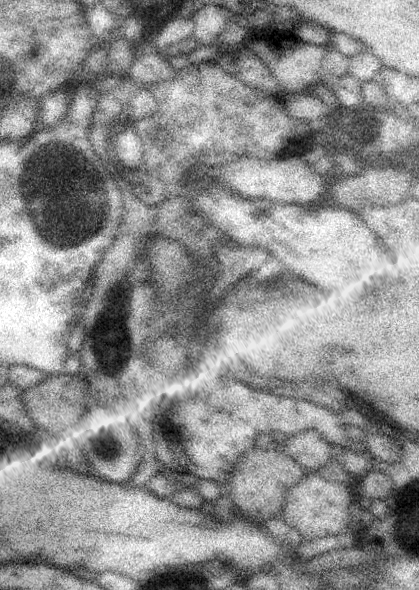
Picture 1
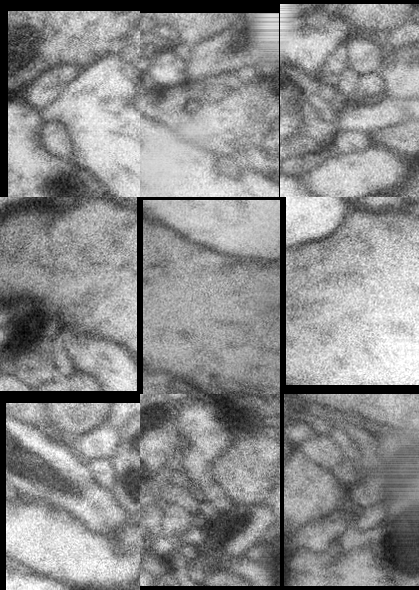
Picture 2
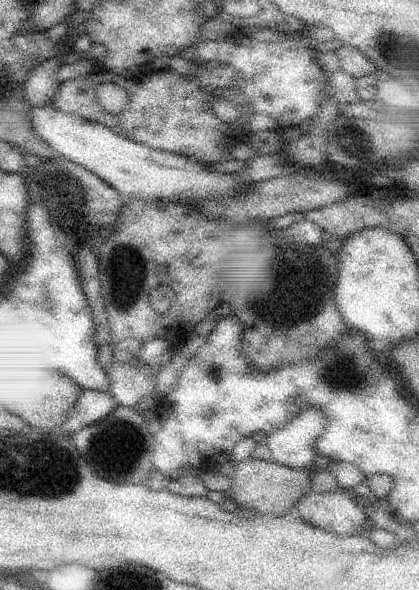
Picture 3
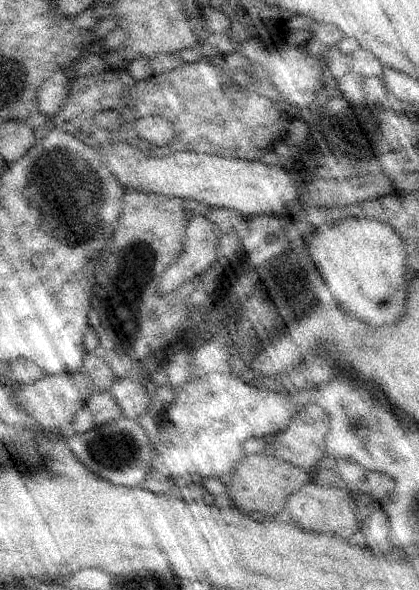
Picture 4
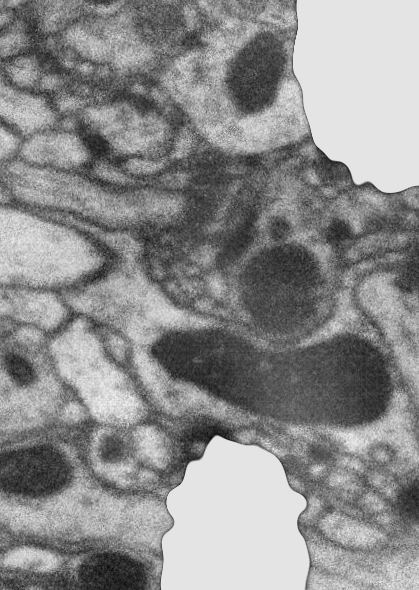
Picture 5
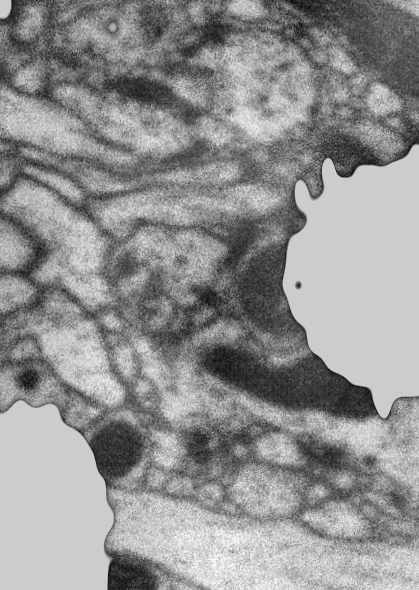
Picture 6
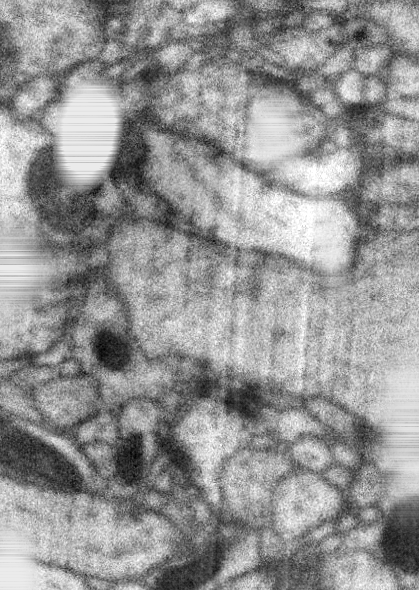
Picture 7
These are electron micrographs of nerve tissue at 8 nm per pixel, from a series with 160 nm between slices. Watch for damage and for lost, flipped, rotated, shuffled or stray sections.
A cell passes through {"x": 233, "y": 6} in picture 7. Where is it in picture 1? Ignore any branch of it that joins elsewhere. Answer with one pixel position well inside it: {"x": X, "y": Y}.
{"x": 209, "y": 20}

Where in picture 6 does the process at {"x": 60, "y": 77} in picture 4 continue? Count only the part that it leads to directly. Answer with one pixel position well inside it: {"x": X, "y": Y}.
{"x": 32, "y": 79}

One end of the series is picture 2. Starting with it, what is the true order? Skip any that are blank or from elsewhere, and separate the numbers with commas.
2, 7, 1, 4, 3, 6, 5

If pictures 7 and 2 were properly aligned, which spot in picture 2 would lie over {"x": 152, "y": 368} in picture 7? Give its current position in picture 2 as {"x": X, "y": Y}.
{"x": 154, "y": 371}

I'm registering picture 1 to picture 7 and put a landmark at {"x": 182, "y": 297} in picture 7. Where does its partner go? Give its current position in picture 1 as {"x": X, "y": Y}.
{"x": 177, "y": 300}

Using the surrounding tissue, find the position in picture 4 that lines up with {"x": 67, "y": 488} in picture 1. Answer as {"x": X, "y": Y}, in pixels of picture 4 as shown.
{"x": 62, "y": 491}

